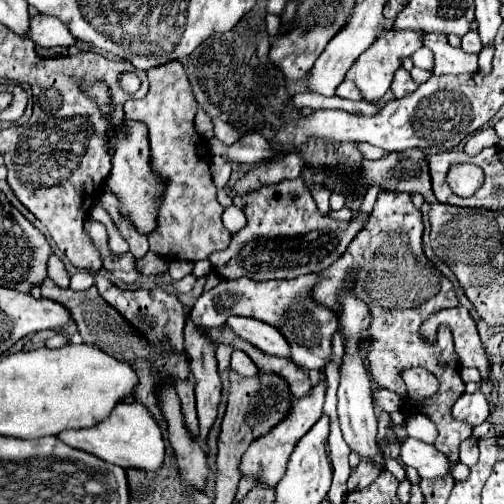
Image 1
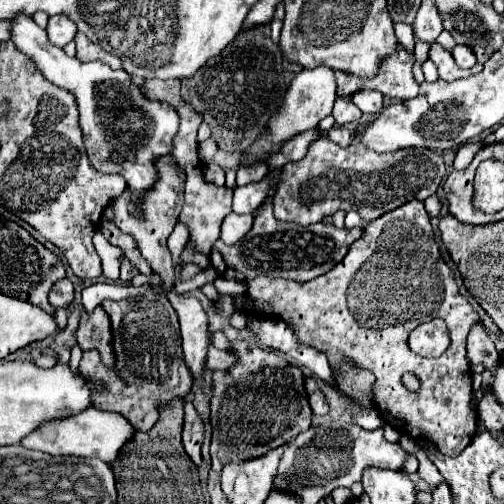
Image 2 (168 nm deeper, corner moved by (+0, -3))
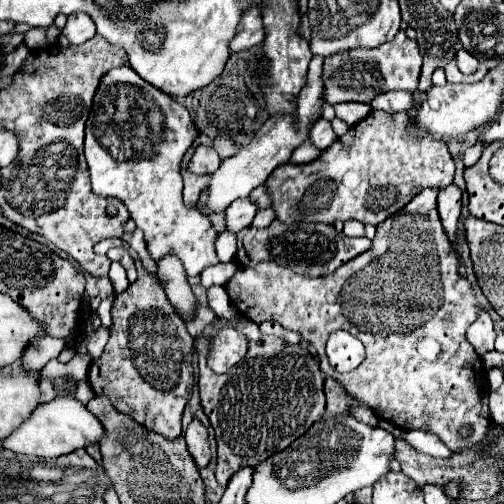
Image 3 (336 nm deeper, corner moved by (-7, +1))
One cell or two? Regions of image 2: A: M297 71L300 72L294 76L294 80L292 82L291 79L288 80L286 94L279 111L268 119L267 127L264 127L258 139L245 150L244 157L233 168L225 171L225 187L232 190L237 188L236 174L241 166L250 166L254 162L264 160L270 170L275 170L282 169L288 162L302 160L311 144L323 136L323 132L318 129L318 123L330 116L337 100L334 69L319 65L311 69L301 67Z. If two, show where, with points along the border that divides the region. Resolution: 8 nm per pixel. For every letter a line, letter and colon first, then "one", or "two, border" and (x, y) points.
A: two, border (317, 127), (300, 132), (292, 139), (289, 139), (276, 152), (273, 152), (266, 161)

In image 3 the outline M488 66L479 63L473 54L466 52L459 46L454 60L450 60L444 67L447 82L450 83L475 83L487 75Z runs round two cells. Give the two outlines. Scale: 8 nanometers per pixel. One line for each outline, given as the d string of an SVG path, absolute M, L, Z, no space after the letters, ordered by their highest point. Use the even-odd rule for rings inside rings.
M459 46L455 53L454 60L463 74L473 74L479 67L479 60L473 54L466 52L465 48Z
M450 60L448 64L444 67L444 72L446 75L447 82L450 83L475 83L479 82L481 79L487 75L488 66L479 63L477 71L473 74L463 74L457 66L455 60Z

